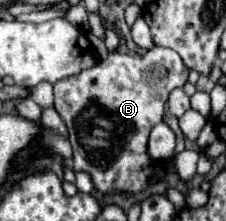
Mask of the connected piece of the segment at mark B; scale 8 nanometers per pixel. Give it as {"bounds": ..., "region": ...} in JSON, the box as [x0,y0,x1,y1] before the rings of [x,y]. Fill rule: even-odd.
{"bounds":[54,25,190,193],"region":[[[108,25],[104,27],[104,43],[110,51],[108,59],[100,61],[92,69],[82,71],[76,77],[62,79],[54,85],[54,109],[60,113],[70,133],[70,143],[74,149],[74,171],[88,171],[100,193],[138,193],[148,187],[146,179],[150,175],[164,175],[160,171],[160,165],[152,163],[146,155],[146,143],[150,129],[162,121],[164,105],[168,101],[170,91],[176,87],[184,87],[190,69],[182,63],[176,51],[164,47],[152,47],[144,57],[118,53],[116,31]]]}

